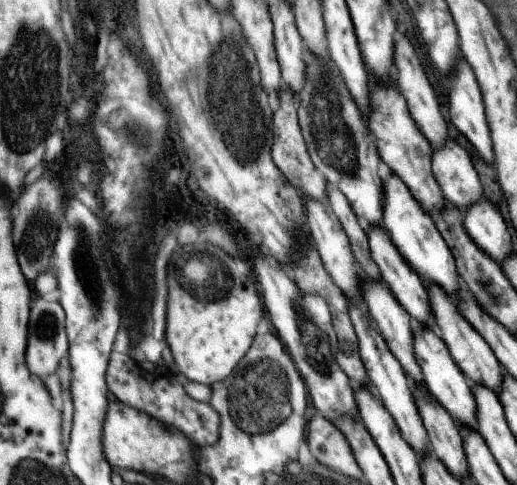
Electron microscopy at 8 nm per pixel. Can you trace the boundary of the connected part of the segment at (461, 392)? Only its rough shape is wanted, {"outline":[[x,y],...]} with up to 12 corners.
{"outline":[[414,325],[413,354],[430,396],[477,431],[475,399],[442,339]]}

